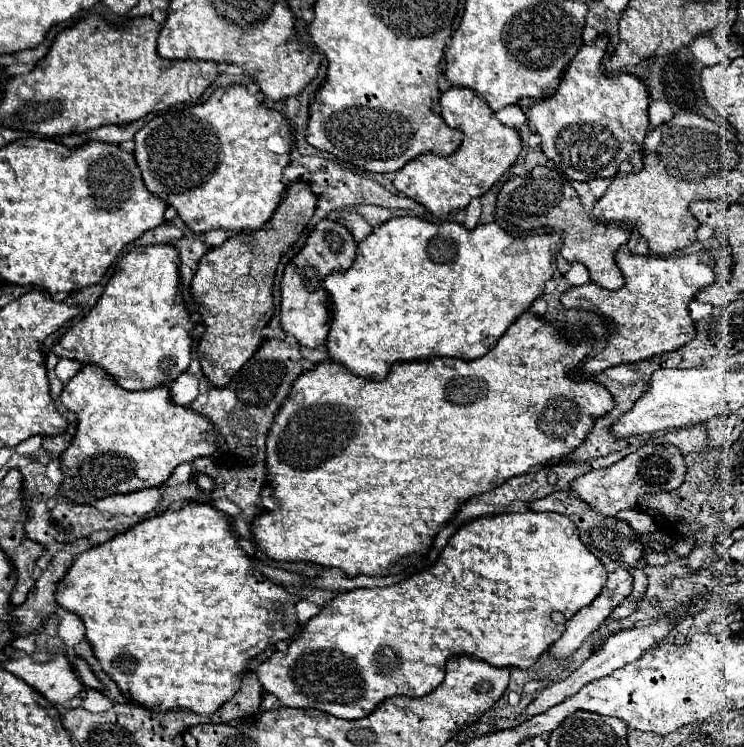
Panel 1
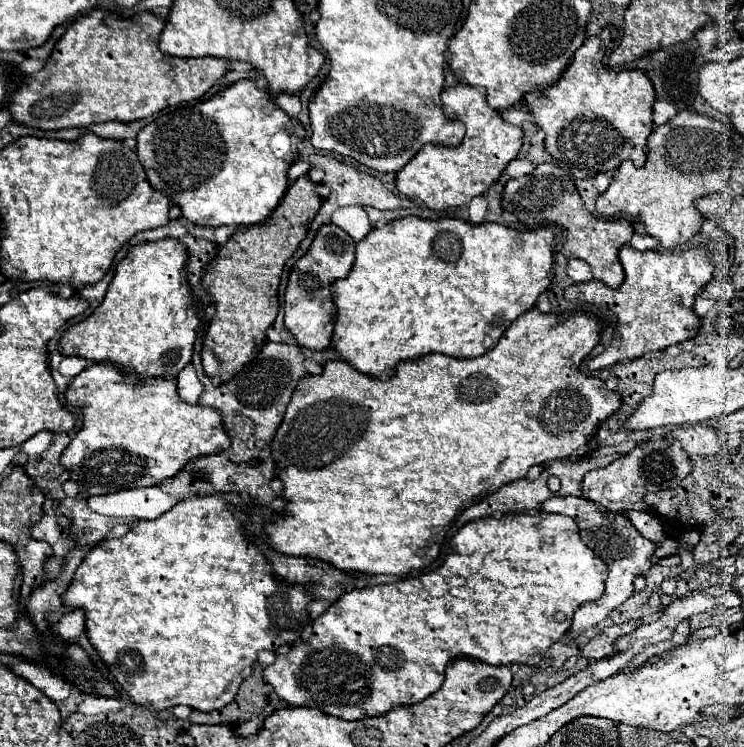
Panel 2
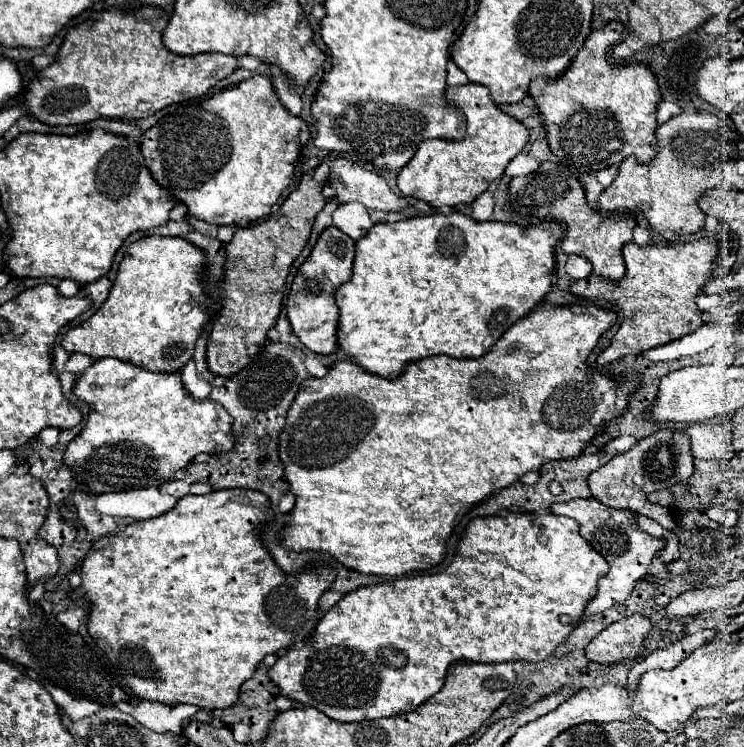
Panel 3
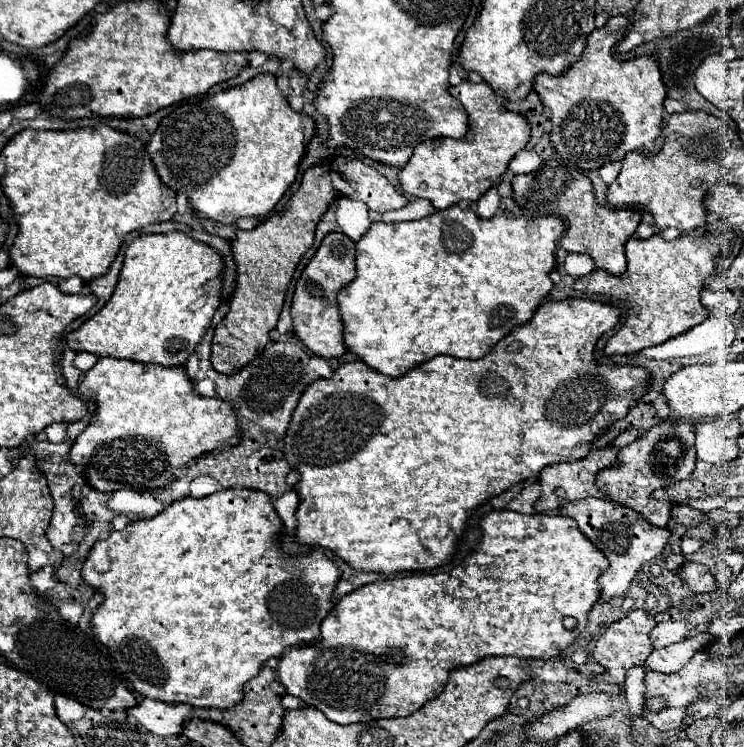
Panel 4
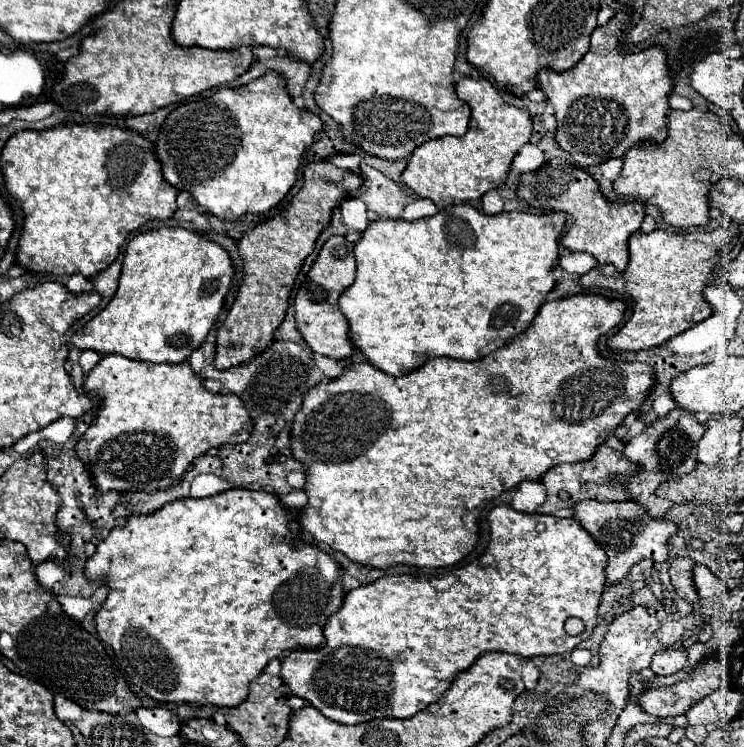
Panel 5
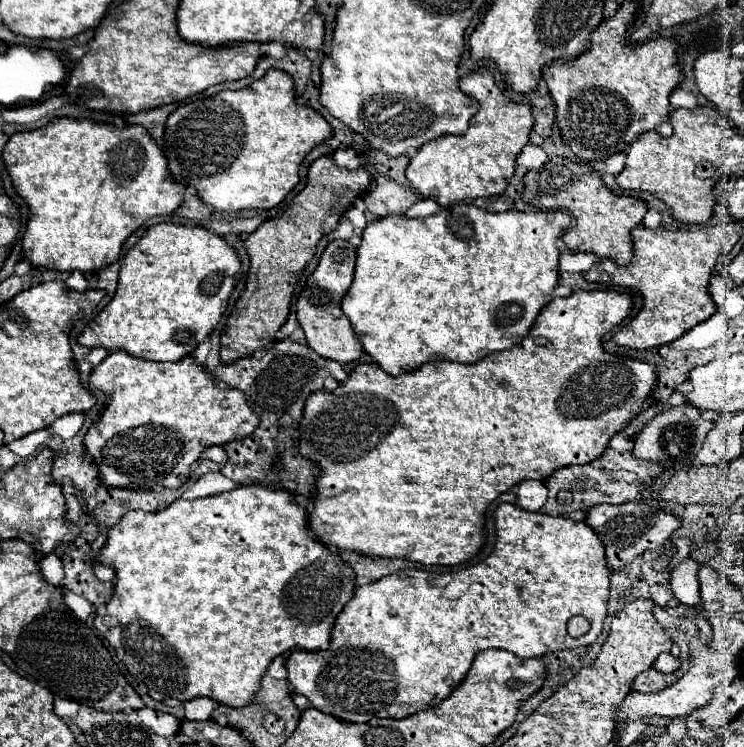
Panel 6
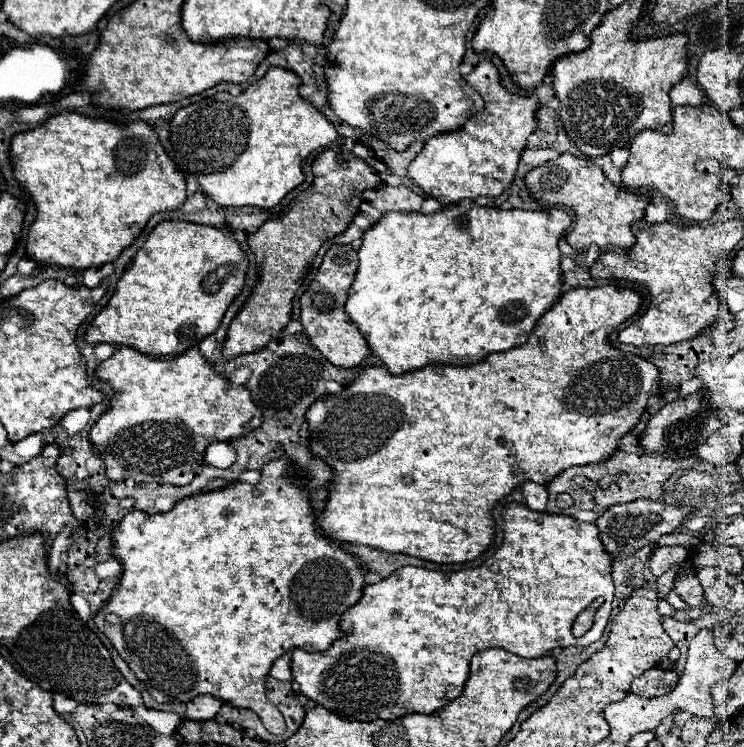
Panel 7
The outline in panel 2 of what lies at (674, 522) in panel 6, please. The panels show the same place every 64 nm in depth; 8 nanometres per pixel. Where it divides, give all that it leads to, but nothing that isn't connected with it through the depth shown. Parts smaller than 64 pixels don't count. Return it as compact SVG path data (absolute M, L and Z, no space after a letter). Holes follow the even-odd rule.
M554 496L554 498L550 498L542 504L542 510L544 512L554 512L554 514L566 514L566 516L574 518L580 526L580 536L584 538L584 544L590 546L608 564L608 570L610 570L610 574L604 582L604 586L606 586L604 594L598 600L590 600L582 608L576 610L574 620L572 620L572 628L570 628L568 636L564 638L566 642L570 642L578 634L582 634L586 628L592 628L592 626L600 624L616 606L620 606L622 602L628 600L628 596L632 596L632 592L634 592L632 582L634 582L636 576L642 576L650 570L652 554L658 548L658 544L644 538L624 514L620 514L620 512L610 512L608 514L608 510L604 510L600 504L596 504L588 498ZM608 518L610 518L610 524L608 524Z

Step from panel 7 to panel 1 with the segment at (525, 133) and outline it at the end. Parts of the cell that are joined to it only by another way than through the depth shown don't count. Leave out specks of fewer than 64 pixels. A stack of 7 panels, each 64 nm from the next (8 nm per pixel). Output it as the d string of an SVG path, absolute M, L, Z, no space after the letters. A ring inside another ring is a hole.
M450 88L440 98L442 118L450 128L460 128L464 140L456 152L450 156L438 154L420 154L416 160L410 160L404 168L396 172L394 186L400 194L420 202L438 218L446 218L450 210L466 208L472 198L486 194L492 184L496 184L502 174L516 162L522 142L518 130L504 126L488 104L470 88Z

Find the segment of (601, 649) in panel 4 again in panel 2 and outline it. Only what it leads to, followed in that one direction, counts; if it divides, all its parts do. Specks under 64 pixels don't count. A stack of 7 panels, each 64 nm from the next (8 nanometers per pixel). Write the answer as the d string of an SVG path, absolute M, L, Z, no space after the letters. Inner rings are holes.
M630 620L624 624L614 624L610 628L604 628L600 634L596 634L588 644L582 648L582 654L589 660L608 658L616 652L614 644L620 636L626 636L634 632L638 626L642 626L642 620Z

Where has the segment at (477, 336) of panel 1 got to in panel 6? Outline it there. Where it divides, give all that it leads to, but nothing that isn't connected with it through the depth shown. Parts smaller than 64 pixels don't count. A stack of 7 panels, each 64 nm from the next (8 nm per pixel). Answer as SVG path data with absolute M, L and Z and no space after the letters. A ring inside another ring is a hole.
M454 204L448 208L442 208L438 214L432 214L428 218L408 218L390 214L384 218L378 218L370 222L362 234L362 244L358 248L358 264L354 282L348 290L348 294L342 300L342 310L350 318L356 336L360 338L366 354L374 358L374 362L386 370L392 376L398 376L402 372L412 372L420 368L426 362L434 360L450 360L450 362L462 362L462 364L474 364L482 358L486 358L492 352L508 350L516 346L522 338L528 336L536 316L540 310L554 298L554 288L558 286L558 256L560 250L556 248L556 242L560 234L570 226L570 214L556 210L556 212L488 212L484 208L478 208L476 204Z

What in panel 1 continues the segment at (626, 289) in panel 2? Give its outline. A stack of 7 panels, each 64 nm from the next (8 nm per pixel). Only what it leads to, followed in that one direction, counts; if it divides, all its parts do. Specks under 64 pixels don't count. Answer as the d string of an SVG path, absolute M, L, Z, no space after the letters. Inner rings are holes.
M618 252L618 266L624 274L624 286L610 292L598 284L572 286L562 294L562 304L566 308L588 308L604 314L614 326L614 334L606 348L588 360L588 372L596 374L612 366L632 364L660 356L670 350L678 350L696 336L694 320L690 318L688 304L694 296L714 282L712 264L702 262L700 254L686 256L638 256Z

